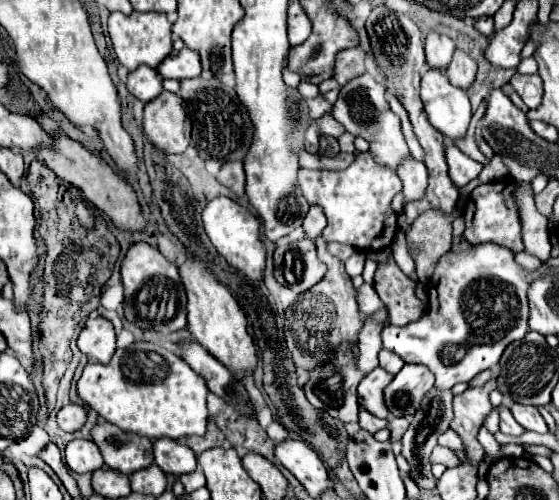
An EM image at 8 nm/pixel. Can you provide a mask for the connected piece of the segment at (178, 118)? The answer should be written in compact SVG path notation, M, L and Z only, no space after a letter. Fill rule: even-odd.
M162 91L154 101L146 103L142 129L164 153L184 153L190 143L192 123L182 97Z

